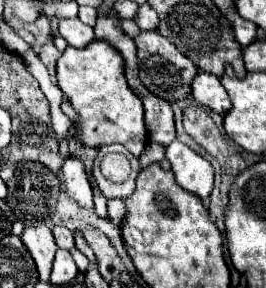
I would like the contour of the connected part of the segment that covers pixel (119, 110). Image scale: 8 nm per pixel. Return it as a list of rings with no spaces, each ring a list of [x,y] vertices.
[[[95,39],[85,49],[67,47],[57,61],[57,85],[77,113],[77,121],[73,121],[73,137],[85,147],[99,149],[103,145],[121,143],[135,157],[143,153],[147,145],[143,105],[125,81],[121,55],[107,41]]]

